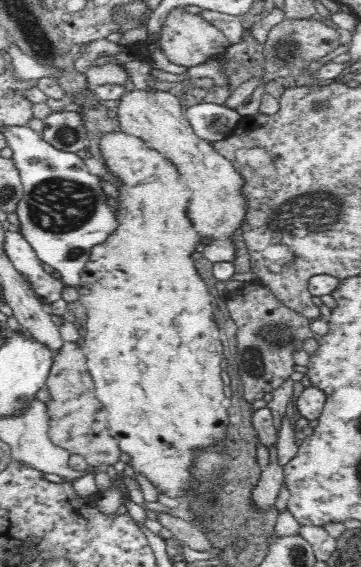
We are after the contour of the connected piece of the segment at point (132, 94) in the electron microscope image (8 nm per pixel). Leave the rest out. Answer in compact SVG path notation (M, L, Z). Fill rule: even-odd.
M135 86L126 91L117 99L118 105L115 106L117 120L119 121L119 130L129 135L144 139L153 149L156 149L165 159L170 159L183 179L186 179L188 188L191 190L191 197L186 205L188 216L195 226L195 229L203 237L210 237L210 241L204 247L204 256L213 264L219 262L233 261L235 259L235 247L231 242L231 237L235 231L240 231L241 221L245 219L247 204L245 198L241 196L241 187L243 187L243 178L234 169L232 161L221 155L212 143L201 139L191 127L189 120L185 116L185 109L181 108L179 98L167 90L159 90L155 87L139 89Z

